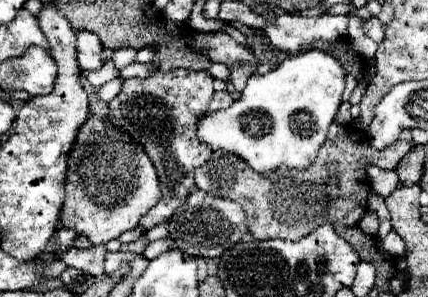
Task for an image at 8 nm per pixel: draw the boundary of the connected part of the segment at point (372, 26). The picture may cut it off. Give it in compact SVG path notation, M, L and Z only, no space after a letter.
M370 17L370 19L362 21L362 23L364 23L364 33L370 39L374 39L374 41L382 41L384 39L384 25L380 23L378 17Z

